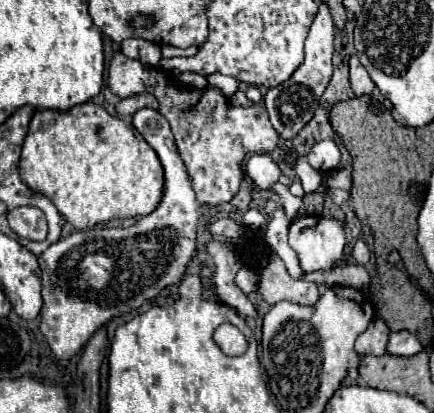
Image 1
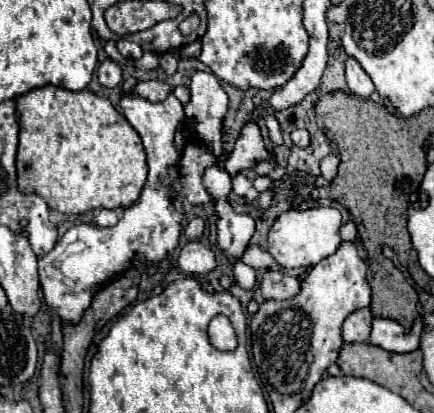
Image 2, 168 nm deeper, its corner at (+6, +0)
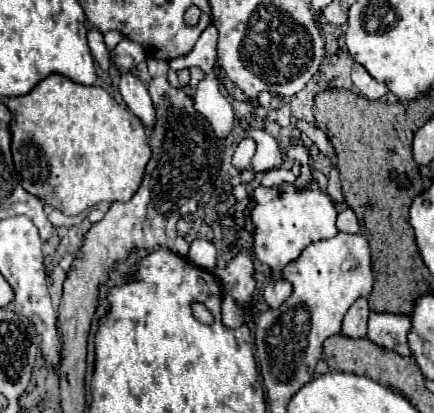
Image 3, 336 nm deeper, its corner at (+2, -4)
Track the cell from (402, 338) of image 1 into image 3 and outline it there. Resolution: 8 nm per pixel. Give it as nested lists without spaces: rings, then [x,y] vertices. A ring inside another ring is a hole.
[[[370,313],[368,339],[384,349],[396,351],[400,355],[410,355],[408,331],[410,331],[410,317],[406,315]]]

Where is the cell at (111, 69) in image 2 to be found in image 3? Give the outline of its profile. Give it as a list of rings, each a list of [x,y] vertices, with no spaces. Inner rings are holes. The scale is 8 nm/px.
[[[88,29],[88,47],[92,57],[102,69],[110,69],[110,51],[104,43],[104,35],[98,29]]]

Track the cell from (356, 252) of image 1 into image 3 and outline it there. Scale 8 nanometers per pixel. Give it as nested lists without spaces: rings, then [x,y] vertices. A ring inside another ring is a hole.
[[[350,207],[338,213],[338,229],[344,231],[344,233],[358,233],[360,231],[358,219],[356,219],[356,215]]]

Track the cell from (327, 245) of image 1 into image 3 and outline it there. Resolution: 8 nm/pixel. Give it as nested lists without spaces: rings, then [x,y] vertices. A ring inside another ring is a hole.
[[[282,183],[268,189],[258,185],[252,199],[254,209],[250,219],[254,223],[254,257],[270,269],[280,271],[312,241],[338,235],[336,207],[332,199],[320,189],[296,189],[292,183]]]

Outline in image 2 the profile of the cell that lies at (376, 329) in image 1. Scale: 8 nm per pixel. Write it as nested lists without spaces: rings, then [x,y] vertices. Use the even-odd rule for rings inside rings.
[[[362,309],[352,313],[346,321],[344,321],[344,329],[342,329],[342,337],[344,343],[366,343],[370,339],[370,323],[372,323],[372,313],[370,309]]]

